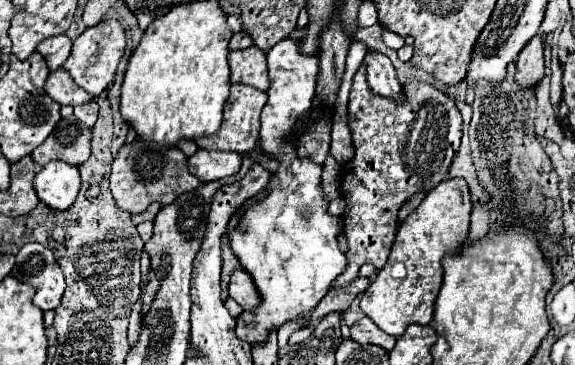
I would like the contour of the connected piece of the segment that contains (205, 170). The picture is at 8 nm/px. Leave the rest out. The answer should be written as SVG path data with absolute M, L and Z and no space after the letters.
M197 150L187 160L187 168L201 182L215 182L227 176L233 176L241 168L241 156L237 152L223 150Z

